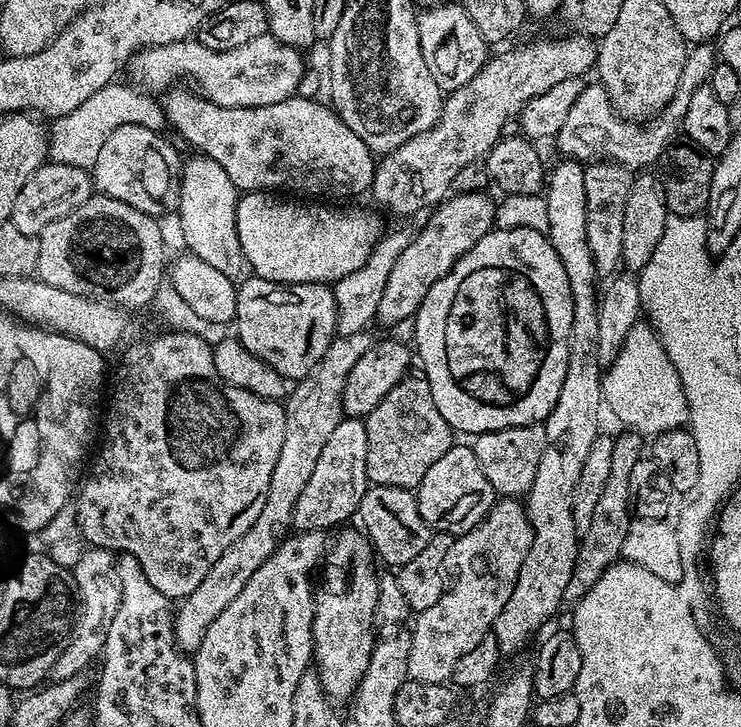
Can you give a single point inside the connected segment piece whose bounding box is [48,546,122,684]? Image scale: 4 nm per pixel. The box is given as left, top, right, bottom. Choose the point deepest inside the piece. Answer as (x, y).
(99, 593)

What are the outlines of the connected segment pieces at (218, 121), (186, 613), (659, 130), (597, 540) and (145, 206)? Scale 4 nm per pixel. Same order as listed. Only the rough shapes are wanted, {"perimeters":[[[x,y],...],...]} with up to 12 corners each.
{"perimeters":[[[327,103],[227,108],[165,121],[241,193],[365,195],[377,157]],[[337,335],[286,397],[286,438],[254,526],[175,609],[195,653],[292,528],[322,446],[346,378],[373,346]],[[695,45],[667,108],[644,123],[584,85],[554,137],[560,156],[644,170],[665,155],[718,52]],[[624,430],[566,586],[575,606],[621,559],[631,475],[646,444]],[[118,126],[95,191],[159,217],[182,172],[175,146]]]}

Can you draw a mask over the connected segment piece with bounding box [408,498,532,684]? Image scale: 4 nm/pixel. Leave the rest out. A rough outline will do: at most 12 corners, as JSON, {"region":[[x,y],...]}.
{"region":[[497,499],[453,539],[450,583],[410,628],[411,679],[451,681],[492,632],[532,523]]}

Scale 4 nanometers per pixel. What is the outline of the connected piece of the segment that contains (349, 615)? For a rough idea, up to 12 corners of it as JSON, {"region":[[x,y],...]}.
{"region":[[363,531],[335,533],[315,589],[314,671],[341,702],[378,639]]}

